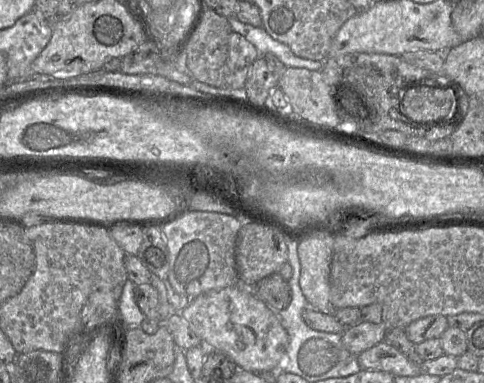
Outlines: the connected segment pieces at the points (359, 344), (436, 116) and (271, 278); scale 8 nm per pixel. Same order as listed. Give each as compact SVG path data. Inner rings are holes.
M358 322L351 327L345 327L342 335L344 347L354 355L384 341L386 327L383 324Z
M431 86L410 88L402 101L406 116L417 122L435 121L438 124L453 118L456 113L456 92Z
M278 272L272 273L251 287L255 296L276 310L285 309L291 301L291 289Z

